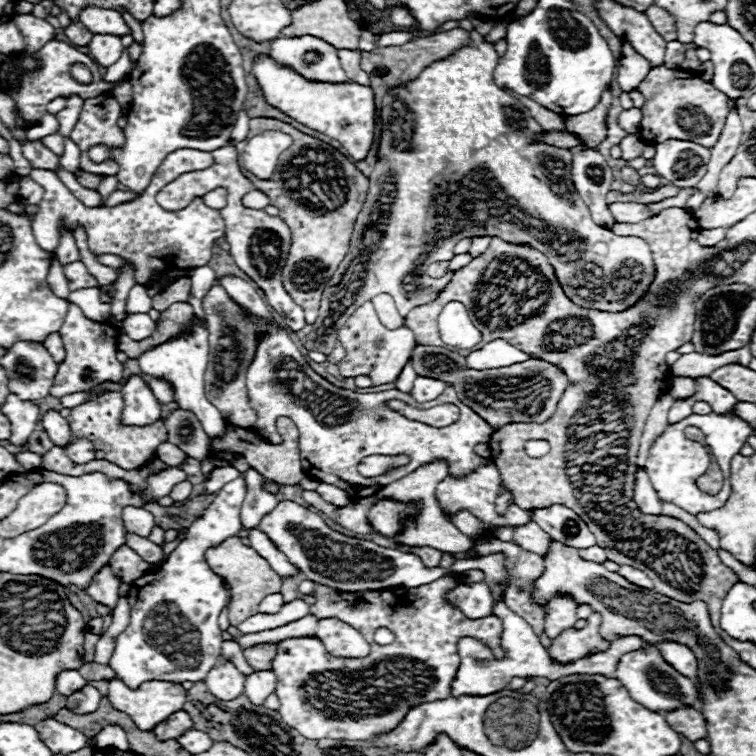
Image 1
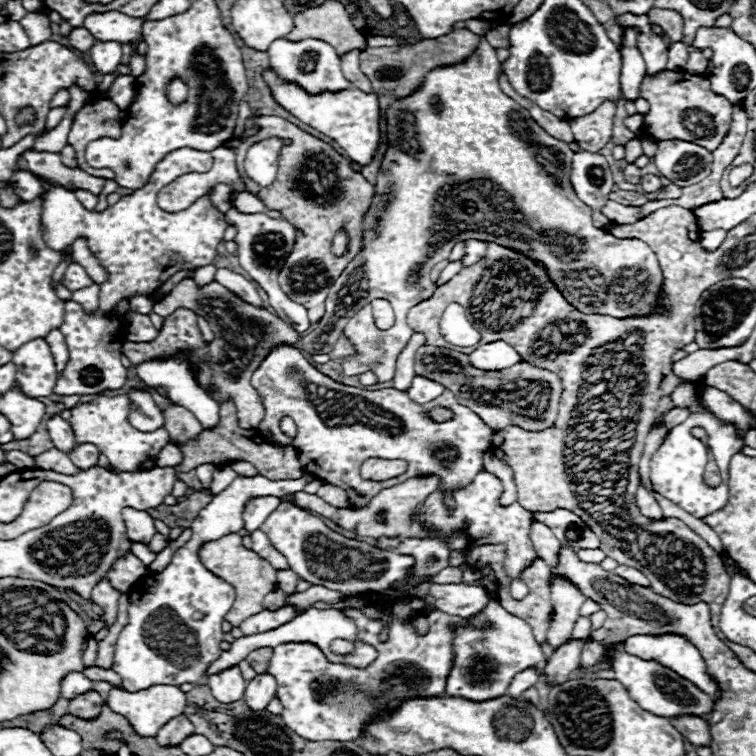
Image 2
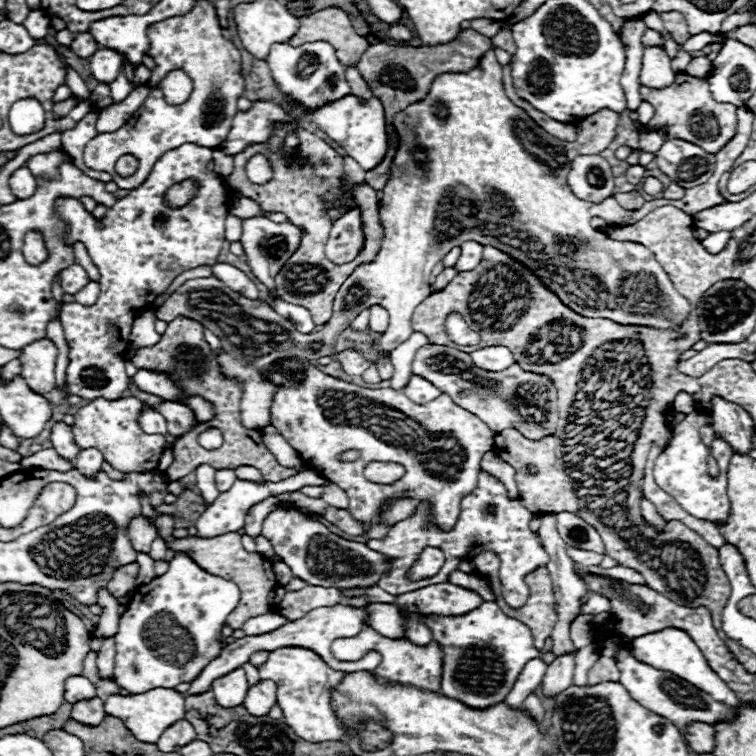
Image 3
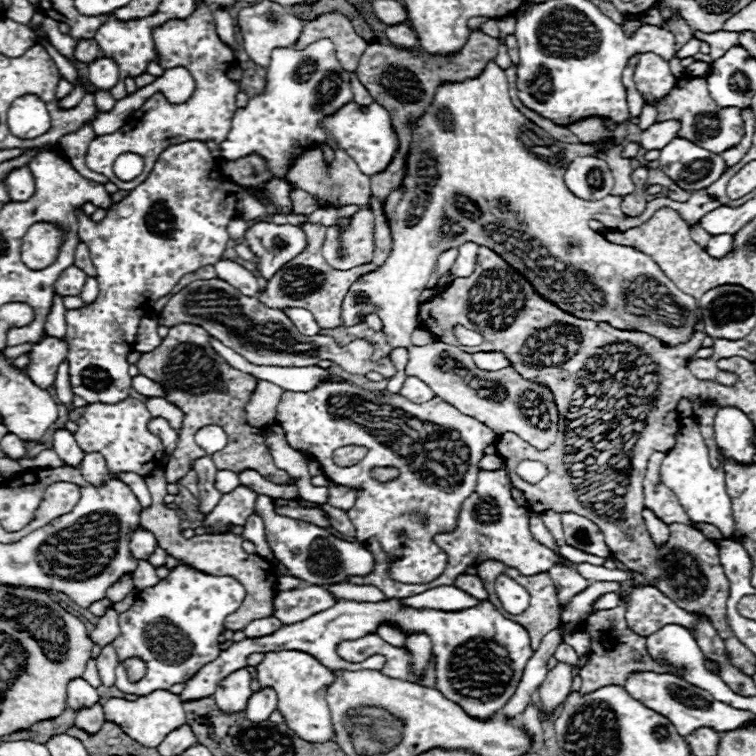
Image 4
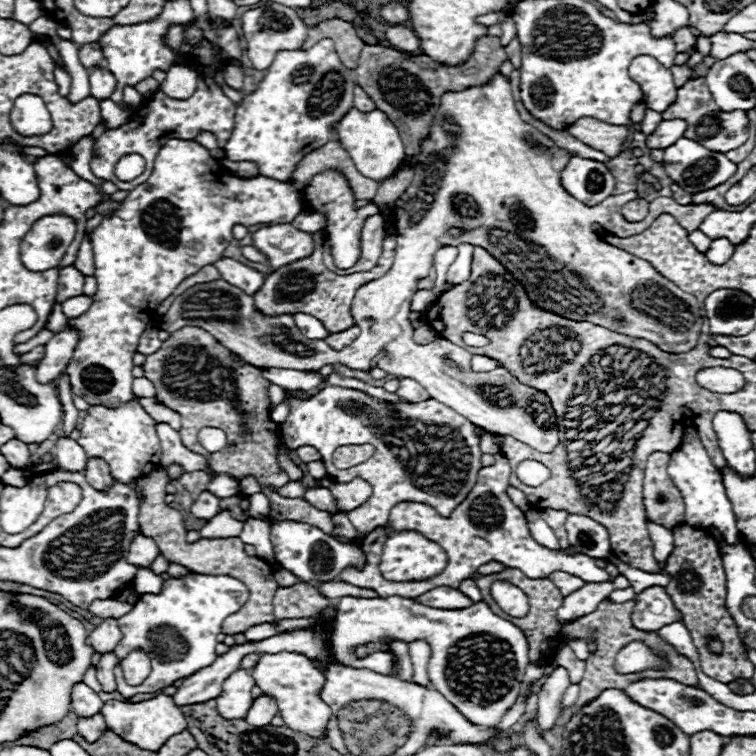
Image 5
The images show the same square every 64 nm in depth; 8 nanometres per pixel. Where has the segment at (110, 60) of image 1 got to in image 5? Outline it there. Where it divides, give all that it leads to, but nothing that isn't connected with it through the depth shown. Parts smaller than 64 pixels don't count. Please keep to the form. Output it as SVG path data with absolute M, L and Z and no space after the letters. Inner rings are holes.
M94 66L88 76L90 76L90 94L98 100L110 98L110 94L116 88L114 74L106 66Z

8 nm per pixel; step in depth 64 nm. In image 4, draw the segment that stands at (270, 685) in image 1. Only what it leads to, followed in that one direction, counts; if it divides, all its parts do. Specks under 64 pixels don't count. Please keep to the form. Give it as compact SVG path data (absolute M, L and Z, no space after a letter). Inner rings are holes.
M262 688L250 696L250 700L246 704L246 718L254 720L254 722L262 722L276 708L278 708L278 702L276 702L274 688Z

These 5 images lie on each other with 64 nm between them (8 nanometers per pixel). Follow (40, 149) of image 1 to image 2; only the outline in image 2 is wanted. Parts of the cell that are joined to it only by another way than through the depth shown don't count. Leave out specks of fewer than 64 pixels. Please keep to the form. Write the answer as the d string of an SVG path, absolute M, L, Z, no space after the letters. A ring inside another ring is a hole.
M30 148L22 156L26 158L30 172L34 172L38 176L46 176L48 180L54 180L56 184L62 184L64 188L72 190L72 184L74 184L76 188L90 190L96 196L102 190L102 184L104 184L102 178L90 176L90 174L82 172L80 168L66 168L60 162L60 154L54 154L54 152L36 152L36 150Z

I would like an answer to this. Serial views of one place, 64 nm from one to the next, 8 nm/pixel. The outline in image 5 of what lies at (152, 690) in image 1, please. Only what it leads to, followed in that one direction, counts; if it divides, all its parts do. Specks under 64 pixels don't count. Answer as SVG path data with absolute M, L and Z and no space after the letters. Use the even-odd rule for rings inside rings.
M156 694L150 700L142 700L142 702L126 702L126 700L110 700L102 706L102 714L106 718L106 724L110 730L116 730L126 742L136 744L138 748L144 750L152 750L158 752L158 748L170 738L174 736L174 732L182 732L182 728L186 728L186 718L180 710L180 706L174 704L172 696L168 694Z

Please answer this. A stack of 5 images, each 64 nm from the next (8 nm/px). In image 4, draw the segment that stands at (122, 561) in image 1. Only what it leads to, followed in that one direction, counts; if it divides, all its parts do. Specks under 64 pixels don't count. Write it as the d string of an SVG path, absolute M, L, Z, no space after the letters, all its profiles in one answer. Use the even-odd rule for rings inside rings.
M124 574L116 584L112 584L112 588L108 588L106 598L108 598L110 602L120 602L120 600L124 600L132 590L134 590L134 586L132 586L132 574Z

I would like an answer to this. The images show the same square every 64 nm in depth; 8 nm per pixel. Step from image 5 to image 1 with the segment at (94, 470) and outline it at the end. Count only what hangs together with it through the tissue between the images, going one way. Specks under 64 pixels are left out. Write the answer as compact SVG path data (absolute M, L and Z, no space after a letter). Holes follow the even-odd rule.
M76 438L70 444L66 444L66 456L70 456L70 460L84 464L86 460L94 460L94 444L86 438Z

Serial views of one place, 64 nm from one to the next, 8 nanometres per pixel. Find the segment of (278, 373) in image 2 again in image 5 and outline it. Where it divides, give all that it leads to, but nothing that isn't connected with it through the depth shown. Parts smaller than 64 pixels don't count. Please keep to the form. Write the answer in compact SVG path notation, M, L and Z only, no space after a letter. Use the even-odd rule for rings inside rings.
M326 386L306 400L286 396L286 402L290 412L280 430L290 450L312 446L320 452L328 476L336 482L362 478L372 486L372 496L348 512L360 538L374 528L388 526L388 514L400 502L428 504L448 518L476 484L478 470L482 468L478 426L434 398L418 404L378 402L362 390ZM346 444L372 444L376 450L370 460L348 470L338 470L332 464L332 452ZM394 531L394 548L384 542L380 572L386 580L410 582L428 580L446 566L446 552L438 544L416 531Z

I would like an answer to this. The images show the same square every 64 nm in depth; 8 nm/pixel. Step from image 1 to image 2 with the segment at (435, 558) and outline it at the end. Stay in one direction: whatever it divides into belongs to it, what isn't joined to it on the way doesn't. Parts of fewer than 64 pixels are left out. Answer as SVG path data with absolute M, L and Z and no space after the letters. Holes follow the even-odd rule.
M380 538L380 548L384 550L392 550L392 552L402 552L402 554L410 554L416 558L416 568L414 574L418 576L428 576L428 574L436 574L442 568L448 566L448 554L450 550L446 548L446 544L442 544L440 540L388 540L388 538ZM428 558L436 558L436 562L432 566L428 566Z

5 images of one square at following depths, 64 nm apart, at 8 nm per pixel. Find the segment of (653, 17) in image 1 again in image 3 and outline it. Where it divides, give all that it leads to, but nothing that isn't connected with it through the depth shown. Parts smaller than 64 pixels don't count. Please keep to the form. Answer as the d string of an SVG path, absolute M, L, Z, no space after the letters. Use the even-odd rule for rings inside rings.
M662 12L660 18L664 22L664 28L674 36L674 40L678 44L684 44L690 38L688 26L686 26L686 20L684 20L682 14L678 14L678 12Z

